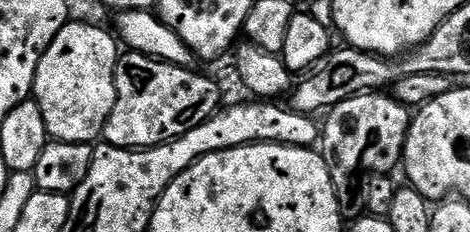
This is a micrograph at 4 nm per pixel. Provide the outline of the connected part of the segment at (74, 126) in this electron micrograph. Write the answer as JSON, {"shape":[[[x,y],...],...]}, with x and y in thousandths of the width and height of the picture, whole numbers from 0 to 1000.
{"shape":[[[143,95],[85,250],[68,427],[85,457],[109,608],[200,621],[226,565],[238,457],[247,457],[243,306],[255,254],[253,177],[226,129],[206,103]]]}

